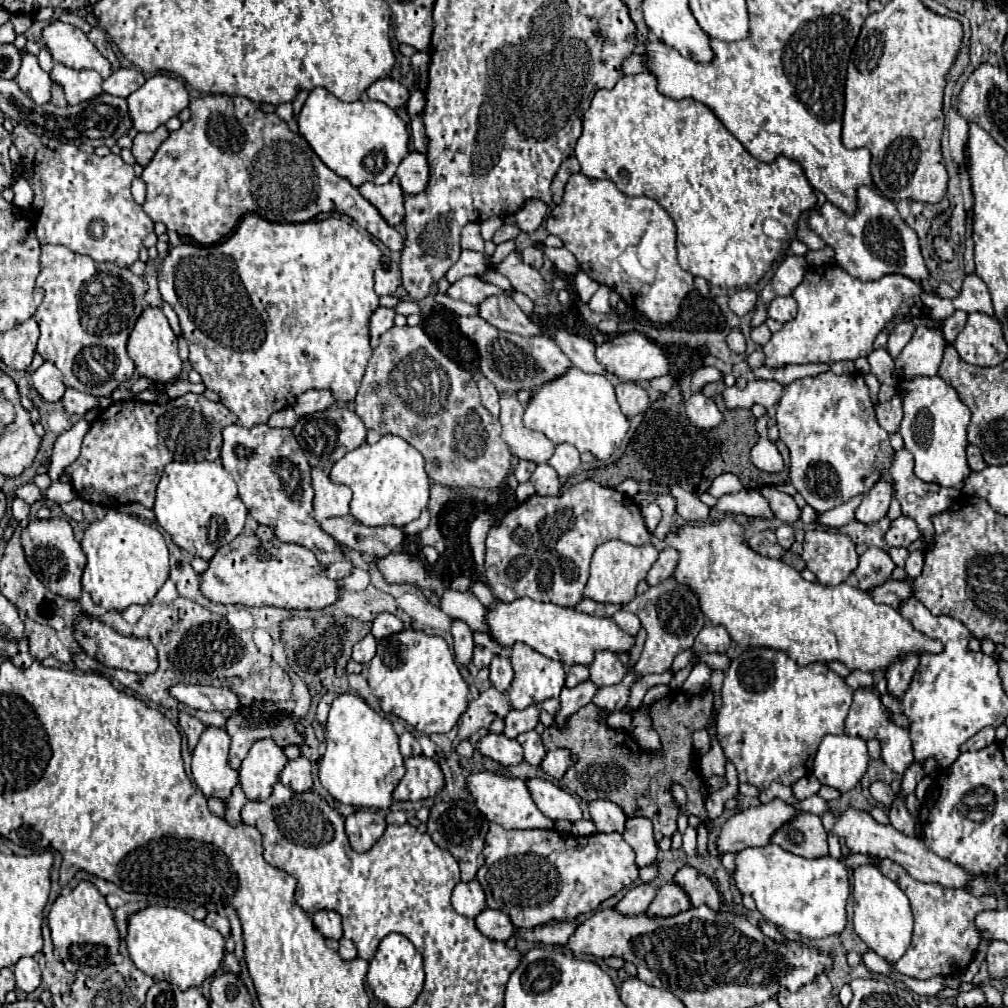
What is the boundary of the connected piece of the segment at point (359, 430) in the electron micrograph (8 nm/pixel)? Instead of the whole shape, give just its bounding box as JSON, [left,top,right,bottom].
[293,405,365,473]

